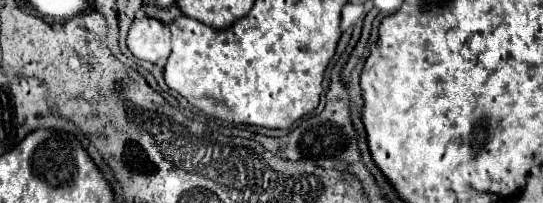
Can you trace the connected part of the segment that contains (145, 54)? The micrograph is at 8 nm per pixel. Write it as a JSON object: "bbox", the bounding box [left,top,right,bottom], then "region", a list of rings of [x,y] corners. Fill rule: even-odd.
{"bbox":[126,16,170,64],"region":[[[140,16],[128,30],[126,46],[136,58],[162,64],[170,56],[170,30],[156,18]]]}

